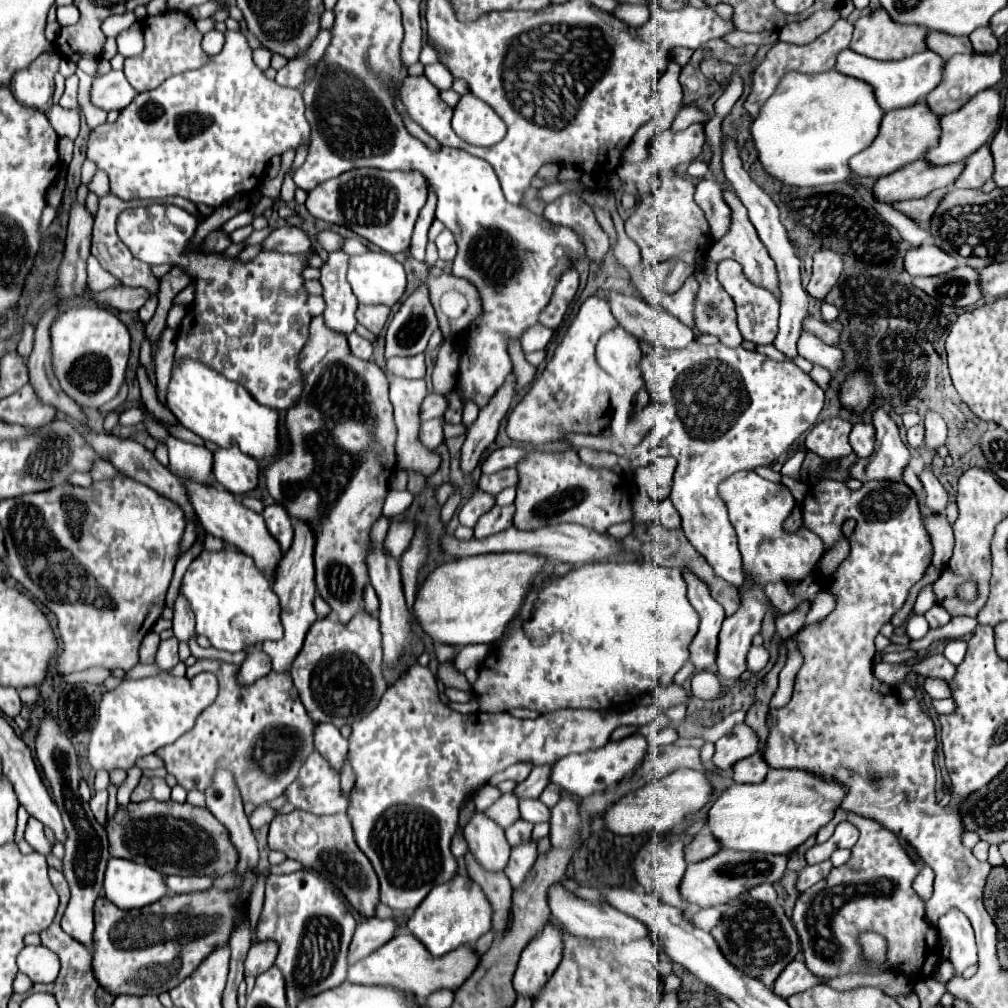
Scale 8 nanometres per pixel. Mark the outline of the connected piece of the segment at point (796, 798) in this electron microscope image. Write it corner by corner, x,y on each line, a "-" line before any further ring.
770,768
768,776
760,784
732,784
730,788
726,788
708,810
708,828
712,836
720,842
720,848
740,850
740,852
788,854
832,820
842,798
844,798
844,790
834,782
826,782
822,778
818,780
816,776
802,772
802,770

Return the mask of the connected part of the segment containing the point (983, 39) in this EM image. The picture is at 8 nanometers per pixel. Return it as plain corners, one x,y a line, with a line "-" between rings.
982,26
976,32
972,32
970,42
974,46
974,52
978,52
978,54
996,52
996,48
998,48
998,40
996,40
996,36
992,34
992,30
988,26

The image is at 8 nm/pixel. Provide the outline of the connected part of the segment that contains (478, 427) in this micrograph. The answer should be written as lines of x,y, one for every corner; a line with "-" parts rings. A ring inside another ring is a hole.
510,372
508,380
504,380
504,388
500,388
500,392
492,396
492,402
488,402
488,406
480,408
476,422
466,432
466,442
462,446
462,470
472,472
478,466
482,452
494,442
500,420
506,416
510,408
514,388
516,388
516,374

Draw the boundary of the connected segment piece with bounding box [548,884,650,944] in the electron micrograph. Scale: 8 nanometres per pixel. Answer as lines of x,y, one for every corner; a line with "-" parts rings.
552,884
552,888
548,888
548,906
552,908
552,918
556,918
560,924
564,924
568,928
568,932
572,932
574,936
584,936
584,938
592,938
592,940
610,938
610,940
614,940
614,944
624,944
624,942
644,938
650,934
648,928
640,920
636,920
628,914
622,914
616,908
608,908
608,904
582,900
574,892
566,890
562,884

